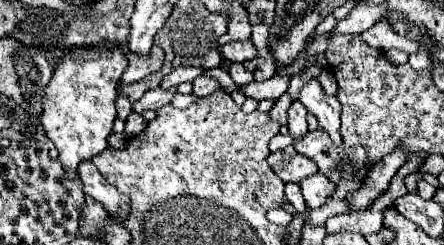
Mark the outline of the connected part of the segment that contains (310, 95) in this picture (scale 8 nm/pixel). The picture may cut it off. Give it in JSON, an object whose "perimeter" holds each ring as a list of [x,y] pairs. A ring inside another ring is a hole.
{"perimeter":[[[316,78],[304,84],[298,100],[308,108],[308,112],[312,112],[318,118],[320,126],[330,134],[332,142],[340,144],[342,138],[338,134],[338,128],[340,128],[342,104],[334,96],[328,96]]]}

